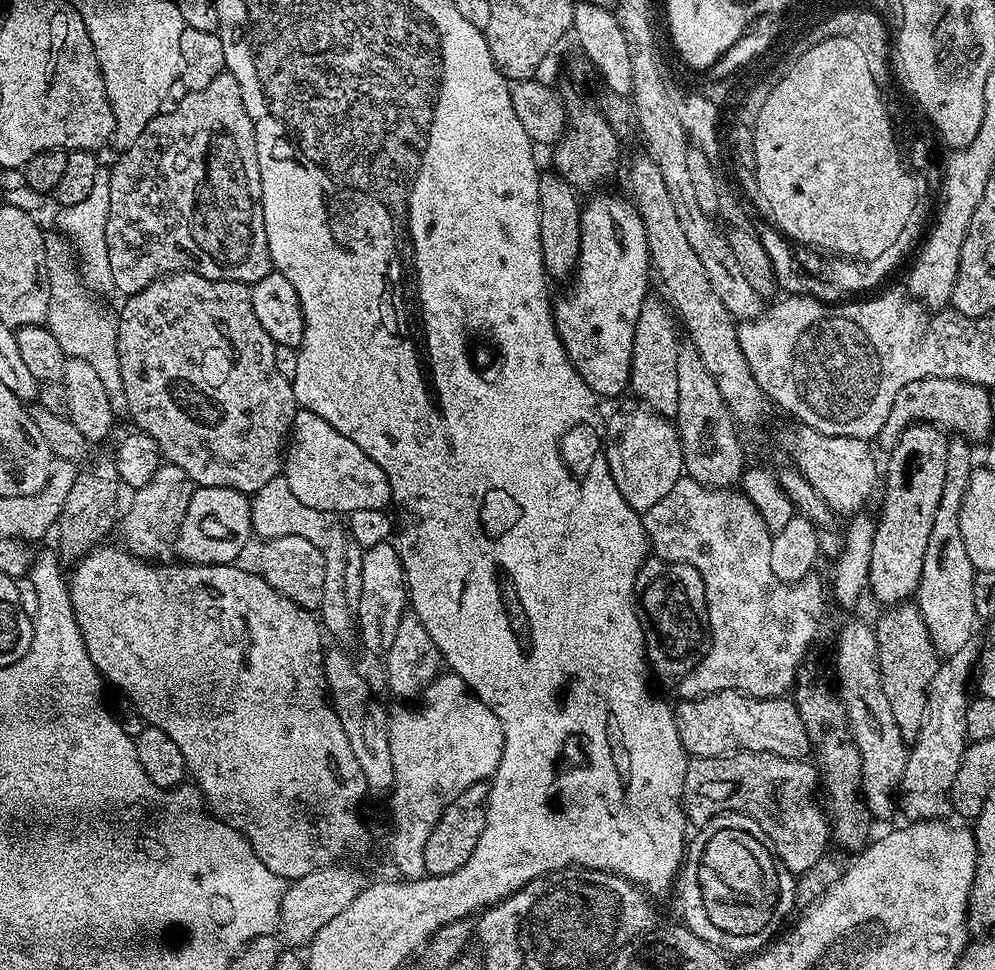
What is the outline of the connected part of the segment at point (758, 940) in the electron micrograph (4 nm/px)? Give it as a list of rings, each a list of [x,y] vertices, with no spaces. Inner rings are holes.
[[[724,812],[695,830],[696,837],[687,841],[682,867],[678,873],[680,912],[684,915],[684,927],[725,954],[755,954],[761,951],[781,931],[780,923],[796,904],[796,880],[793,873],[788,871],[788,867],[772,851],[758,822],[754,822],[754,818],[746,814]]]

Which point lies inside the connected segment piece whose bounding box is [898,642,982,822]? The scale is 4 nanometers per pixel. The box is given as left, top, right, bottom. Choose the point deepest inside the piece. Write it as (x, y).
(925, 789)

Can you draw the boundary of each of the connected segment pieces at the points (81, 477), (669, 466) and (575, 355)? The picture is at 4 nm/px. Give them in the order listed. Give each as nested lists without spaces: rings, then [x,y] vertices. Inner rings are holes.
[[[111,455],[94,461],[89,468],[81,467],[77,471],[74,478],[74,486],[70,489],[70,494],[66,498],[66,506],[62,506],[62,514],[58,521],[58,532],[60,528],[60,548],[58,547],[58,555],[65,565],[75,566],[79,564],[80,559],[88,555],[95,548],[101,547],[107,541],[104,539],[111,532],[114,532],[118,524],[118,517],[122,512],[120,492],[122,493],[122,485],[120,483],[120,475],[118,474],[118,466]]]
[[[628,404],[625,408],[618,409],[612,417],[607,417],[604,425],[604,453],[610,474],[614,478],[614,486],[622,490],[622,498],[630,502],[632,509],[641,514],[648,512],[654,502],[666,498],[666,494],[674,490],[674,482],[678,482],[686,472],[680,433],[677,432],[675,423],[671,419],[663,420],[658,413],[651,412],[648,408],[639,408],[636,404]]]
[[[601,191],[599,194],[601,196],[596,196],[593,198],[592,201],[585,203],[583,207],[581,207],[580,210],[580,257],[578,258],[578,262],[576,263],[576,270],[574,275],[571,277],[570,283],[572,285],[569,286],[568,289],[565,290],[564,293],[561,294],[560,297],[555,297],[554,300],[554,315],[556,318],[556,329],[558,330],[558,334],[562,338],[562,346],[566,350],[566,354],[570,358],[570,362],[576,369],[578,370],[578,374],[584,381],[586,382],[586,386],[590,386],[590,390],[594,393],[596,393],[597,397],[604,398],[604,396],[620,396],[625,391],[626,393],[629,391],[630,388],[630,381],[632,378],[632,351],[634,350],[634,326],[638,322],[638,314],[640,313],[640,304],[644,300],[644,297],[649,295],[650,288],[648,288],[648,272],[650,276],[650,261],[648,258],[648,243],[646,242],[646,230],[642,226],[642,218],[638,214],[638,210],[635,208],[634,205],[632,205],[631,199],[625,198],[624,200],[620,196],[611,196],[610,193]]]

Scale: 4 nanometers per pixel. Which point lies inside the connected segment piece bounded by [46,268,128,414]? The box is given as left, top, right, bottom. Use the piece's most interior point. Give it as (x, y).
(85, 333)

